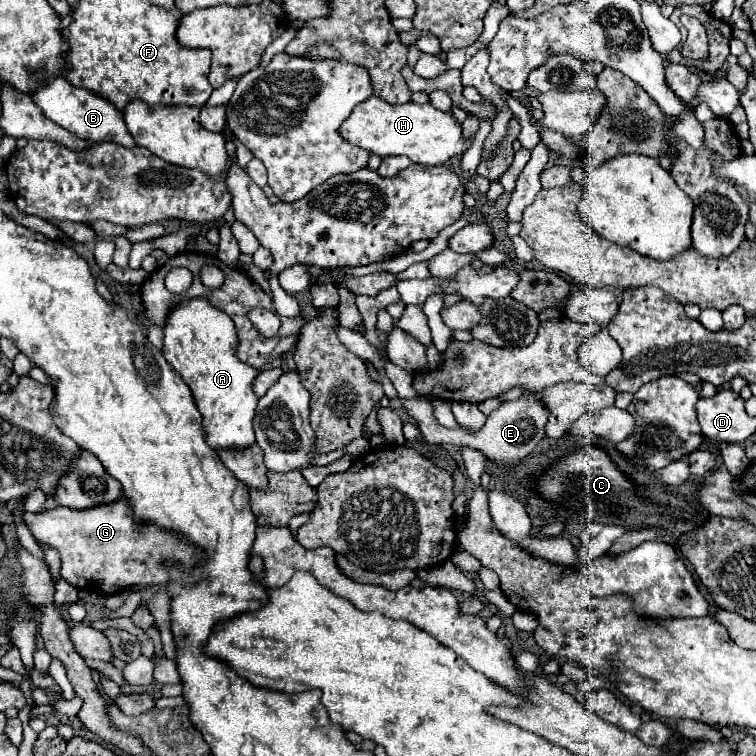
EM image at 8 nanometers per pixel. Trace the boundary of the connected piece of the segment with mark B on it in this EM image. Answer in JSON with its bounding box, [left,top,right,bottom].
[32,77,136,147]

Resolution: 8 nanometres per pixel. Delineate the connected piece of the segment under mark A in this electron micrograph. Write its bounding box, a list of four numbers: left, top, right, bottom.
[164,299,258,447]

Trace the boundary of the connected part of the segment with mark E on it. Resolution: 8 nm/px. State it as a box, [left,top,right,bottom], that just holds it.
[401,393,548,465]

